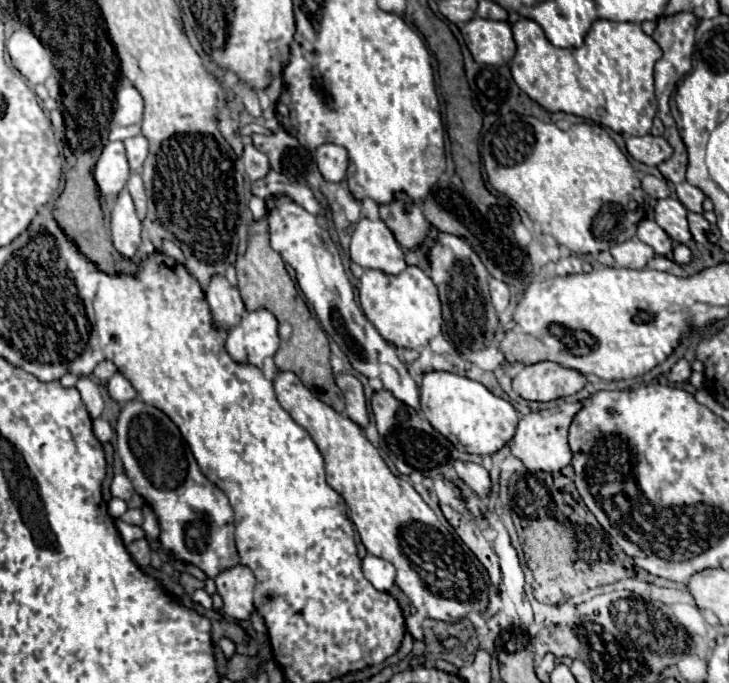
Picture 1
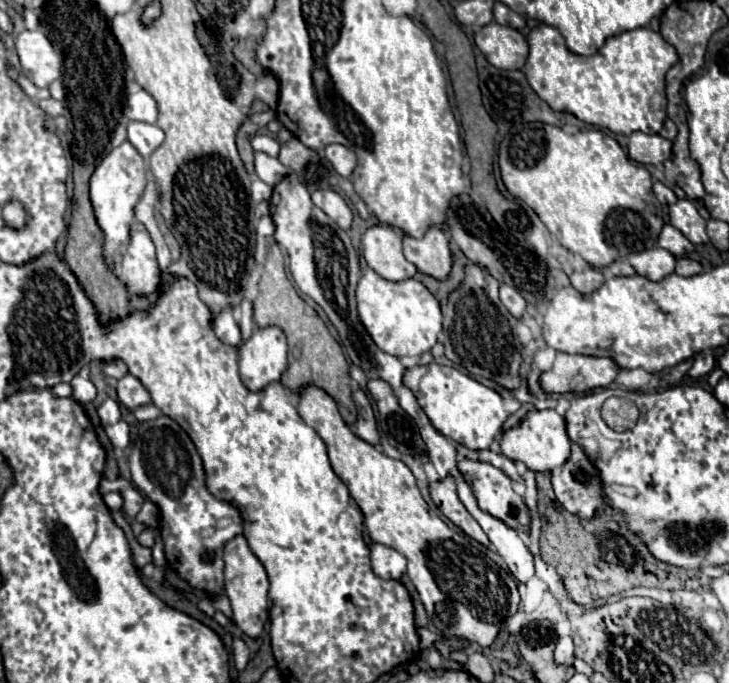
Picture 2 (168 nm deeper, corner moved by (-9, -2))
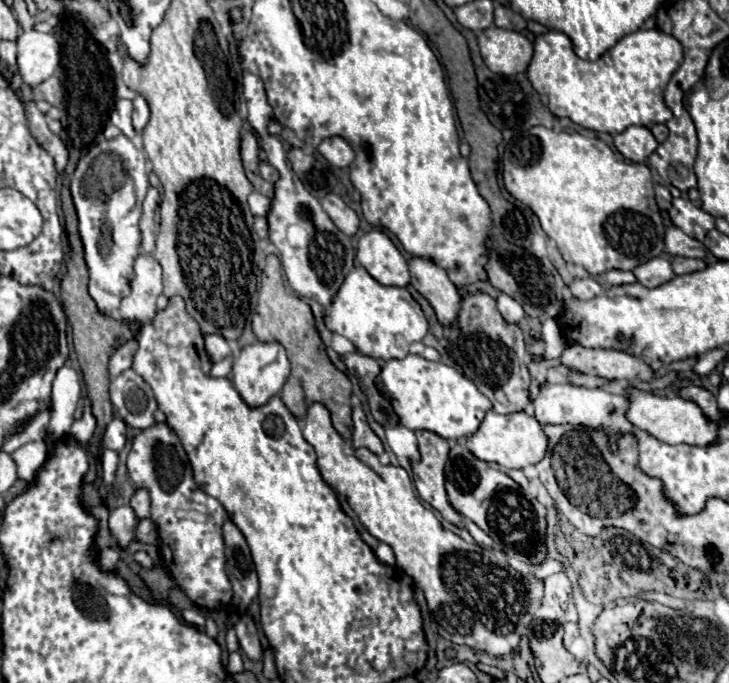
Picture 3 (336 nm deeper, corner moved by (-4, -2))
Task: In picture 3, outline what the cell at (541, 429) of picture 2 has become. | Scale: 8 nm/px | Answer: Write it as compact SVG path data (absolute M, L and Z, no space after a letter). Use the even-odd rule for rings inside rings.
M488 411L488 415L484 417L484 423L480 425L480 431L476 431L472 439L466 439L466 445L482 461L498 463L500 467L506 467L506 469L524 469L544 459L548 451L548 437L544 433L544 425L534 415L528 415L524 411L516 411L510 415Z

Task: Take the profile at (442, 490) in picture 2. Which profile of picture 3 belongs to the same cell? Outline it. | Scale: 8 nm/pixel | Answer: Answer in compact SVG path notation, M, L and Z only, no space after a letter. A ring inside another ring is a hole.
M416 431L416 435L420 445L420 455L422 455L418 463L412 463L414 485L418 489L418 495L426 503L430 503L448 523L464 529L466 517L450 505L444 487L444 465L450 451L448 443L438 435L432 435L430 431Z

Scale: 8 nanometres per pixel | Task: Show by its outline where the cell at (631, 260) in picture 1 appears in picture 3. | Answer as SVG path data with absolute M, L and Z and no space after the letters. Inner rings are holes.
M652 257L650 261L638 265L634 269L634 275L636 275L636 279L644 287L658 287L658 285L670 281L674 277L674 271L672 271L672 265L670 265L668 259L664 259L664 257Z

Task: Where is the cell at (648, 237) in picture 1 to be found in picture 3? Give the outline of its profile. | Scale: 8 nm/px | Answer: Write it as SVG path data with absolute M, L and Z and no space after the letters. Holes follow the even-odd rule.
M668 227L668 229L666 229L664 245L666 245L666 251L668 251L670 255L698 257L698 259L702 259L702 257L706 255L704 245L702 245L698 239L694 239L694 237L690 237L690 235L682 233L678 227Z

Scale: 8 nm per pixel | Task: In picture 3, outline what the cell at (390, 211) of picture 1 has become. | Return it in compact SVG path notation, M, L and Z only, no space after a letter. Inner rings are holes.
M412 257L408 261L408 269L412 277L410 283L430 301L438 315L438 321L442 325L450 325L460 309L460 293L446 271L432 259L422 257Z

